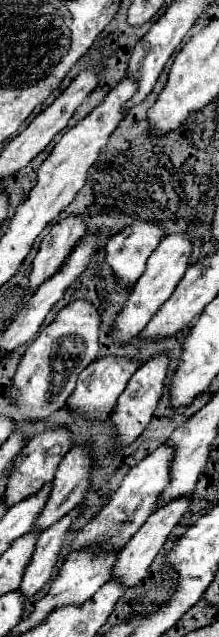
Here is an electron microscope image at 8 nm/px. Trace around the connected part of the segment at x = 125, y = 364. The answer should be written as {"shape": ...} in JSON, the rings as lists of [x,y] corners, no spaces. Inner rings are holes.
{"shape":[[[105,356],[99,360],[93,360],[77,380],[77,388],[69,396],[69,406],[77,412],[85,412],[89,418],[105,418],[113,406],[117,404],[119,394],[125,390],[125,384],[135,374],[135,370],[141,366],[141,360],[125,358],[125,356]]]}

